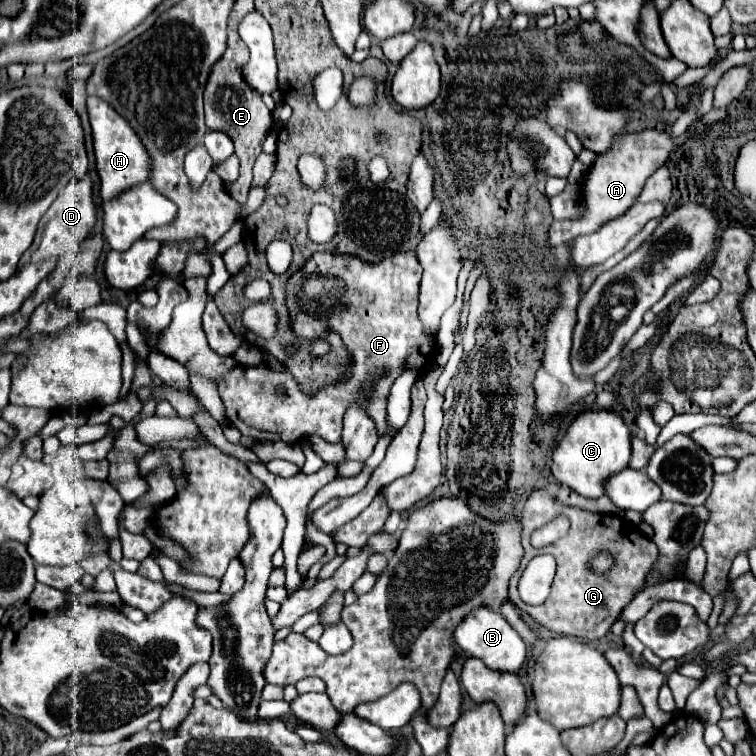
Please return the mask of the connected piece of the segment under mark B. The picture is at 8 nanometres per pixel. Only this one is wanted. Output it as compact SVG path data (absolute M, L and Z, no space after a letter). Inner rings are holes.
M477 606L473 608L455 628L453 638L457 642L457 646L461 646L469 656L481 658L489 668L495 670L503 670L503 672L517 672L525 658L527 658L527 648L525 642L521 640L521 636L517 634L517 630L499 614L499 612L491 612L485 606Z

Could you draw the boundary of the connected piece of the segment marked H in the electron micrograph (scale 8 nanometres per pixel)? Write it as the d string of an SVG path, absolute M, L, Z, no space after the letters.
M87 96L87 114L93 130L93 150L95 150L95 162L97 162L97 174L101 178L101 198L109 200L121 194L123 190L145 182L149 178L151 160L145 152L139 136L129 126L129 122L119 116L105 100L97 96Z

